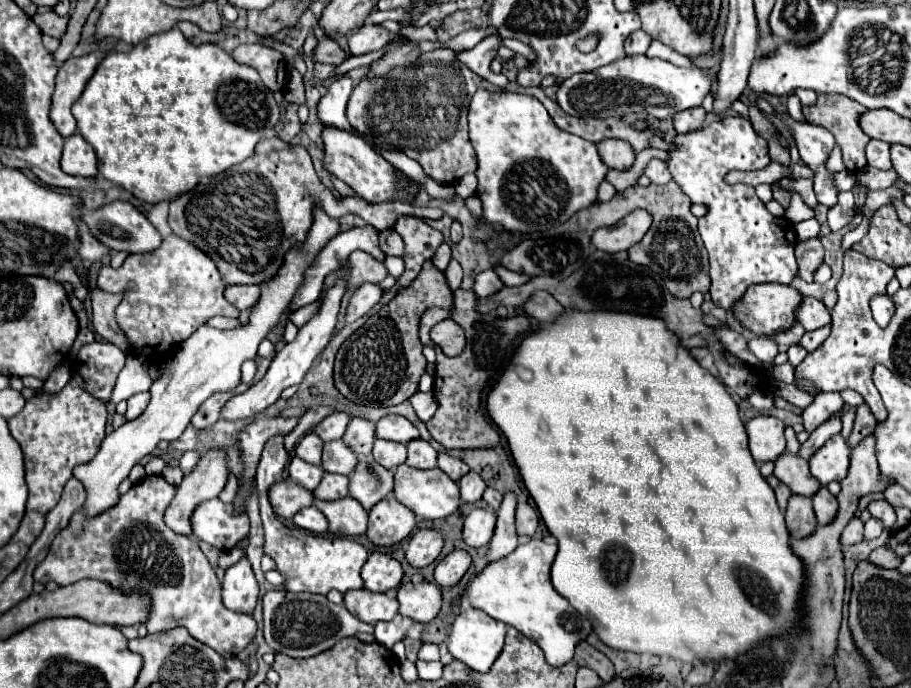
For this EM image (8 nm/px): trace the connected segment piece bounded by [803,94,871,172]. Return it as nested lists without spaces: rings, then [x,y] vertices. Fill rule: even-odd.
[[[819,94],[817,98],[817,106],[809,106],[809,108],[803,108],[803,114],[807,118],[807,122],[811,124],[817,124],[817,126],[823,126],[827,128],[835,142],[841,146],[843,150],[843,164],[847,166],[849,172],[859,172],[867,166],[867,158],[865,158],[865,146],[867,142],[871,140],[867,134],[863,134],[863,130],[859,128],[859,116],[867,112],[865,106],[861,106],[859,102],[853,102],[851,98],[845,98],[841,94]]]

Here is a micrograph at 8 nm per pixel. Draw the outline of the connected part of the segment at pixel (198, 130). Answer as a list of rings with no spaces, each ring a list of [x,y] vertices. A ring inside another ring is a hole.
[[[173,28],[173,30],[165,32],[165,34],[151,36],[145,42],[135,44],[129,52],[111,52],[111,54],[107,54],[99,62],[95,74],[89,78],[89,82],[87,82],[81,98],[71,106],[71,112],[77,118],[77,130],[79,130],[79,134],[95,148],[95,154],[99,158],[99,172],[107,180],[111,180],[113,184],[129,190],[135,198],[139,198],[143,202],[149,202],[149,204],[157,204],[157,202],[163,202],[163,200],[171,200],[171,198],[179,196],[181,192],[193,190],[193,186],[199,182],[199,178],[203,178],[203,176],[217,176],[217,174],[225,172],[227,168],[231,168],[235,164],[241,164],[245,158],[249,158],[253,154],[255,144],[261,138],[267,136],[267,130],[271,134],[273,128],[275,128],[275,124],[279,122],[279,106],[277,106],[273,94],[261,82],[257,70],[253,70],[251,66],[237,64],[231,58],[231,54],[227,54],[217,44],[193,46],[189,40],[185,40],[185,36],[181,34],[179,28]]]

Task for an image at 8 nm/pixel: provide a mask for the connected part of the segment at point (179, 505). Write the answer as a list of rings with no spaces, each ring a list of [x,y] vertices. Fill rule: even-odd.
[[[209,450],[203,454],[203,458],[197,462],[197,466],[183,478],[183,482],[177,486],[177,492],[171,500],[171,504],[167,506],[165,512],[165,524],[175,532],[175,534],[183,534],[183,536],[191,536],[191,514],[197,508],[197,504],[201,504],[203,500],[211,500],[217,498],[219,492],[225,488],[225,478],[227,478],[229,470],[227,470],[227,460],[225,460],[225,452],[221,450]]]

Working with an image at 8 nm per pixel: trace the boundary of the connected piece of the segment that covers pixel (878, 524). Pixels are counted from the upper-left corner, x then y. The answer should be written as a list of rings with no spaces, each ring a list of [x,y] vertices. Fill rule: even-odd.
[[[871,518],[867,524],[865,524],[865,540],[875,540],[879,538],[883,532],[883,522],[877,520],[877,518]]]

